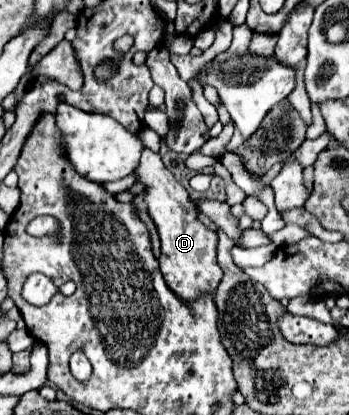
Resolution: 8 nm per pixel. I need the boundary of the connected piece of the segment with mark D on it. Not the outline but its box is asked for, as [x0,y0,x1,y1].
[133,147,223,301]

